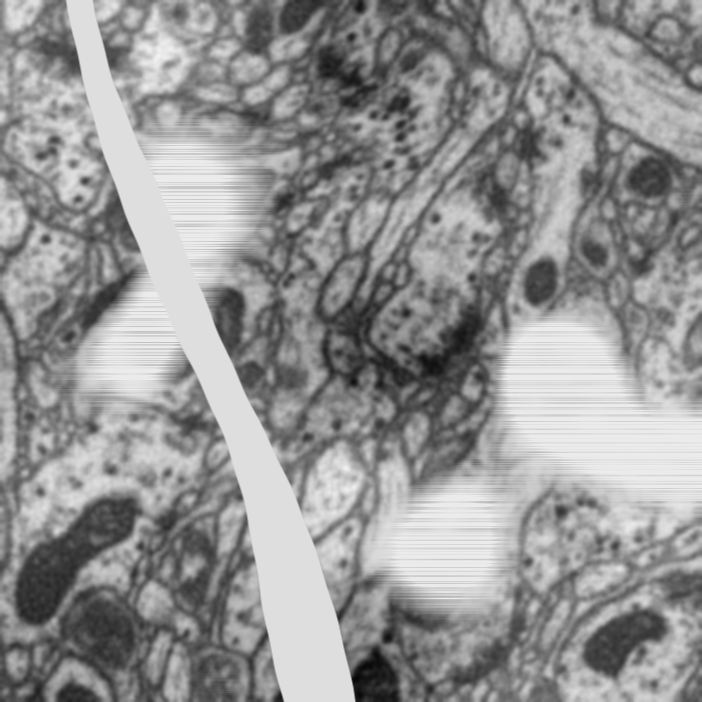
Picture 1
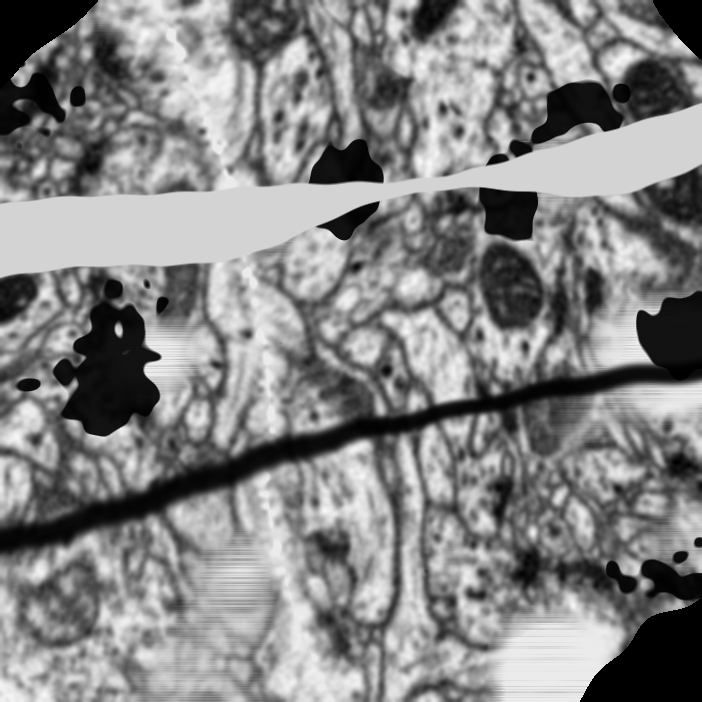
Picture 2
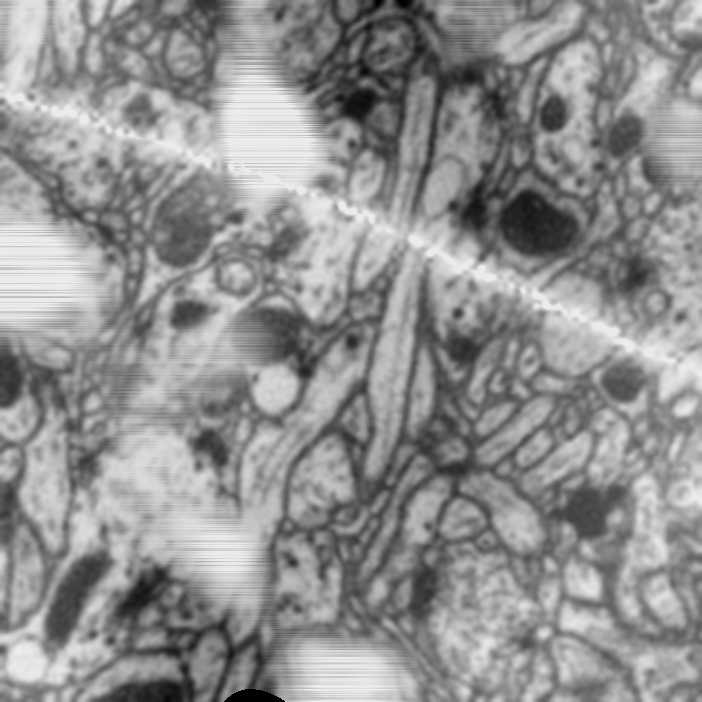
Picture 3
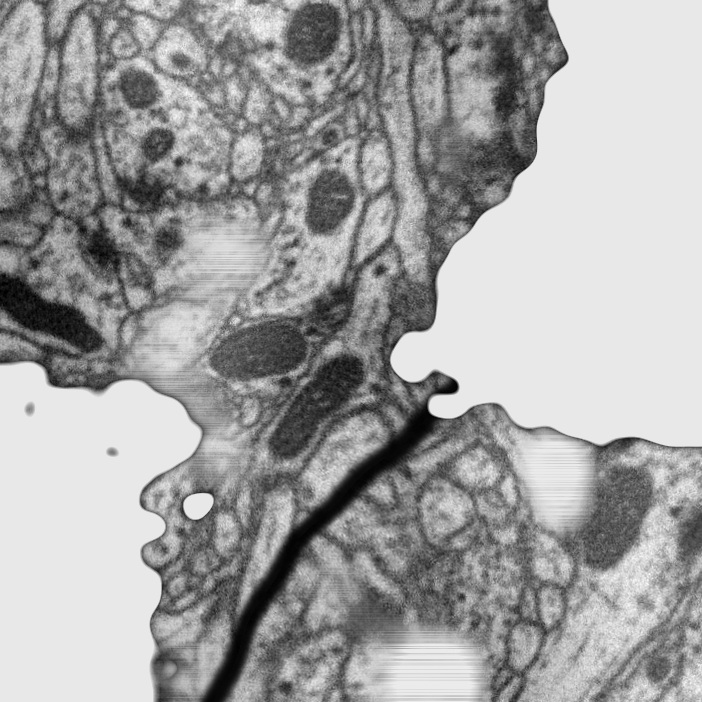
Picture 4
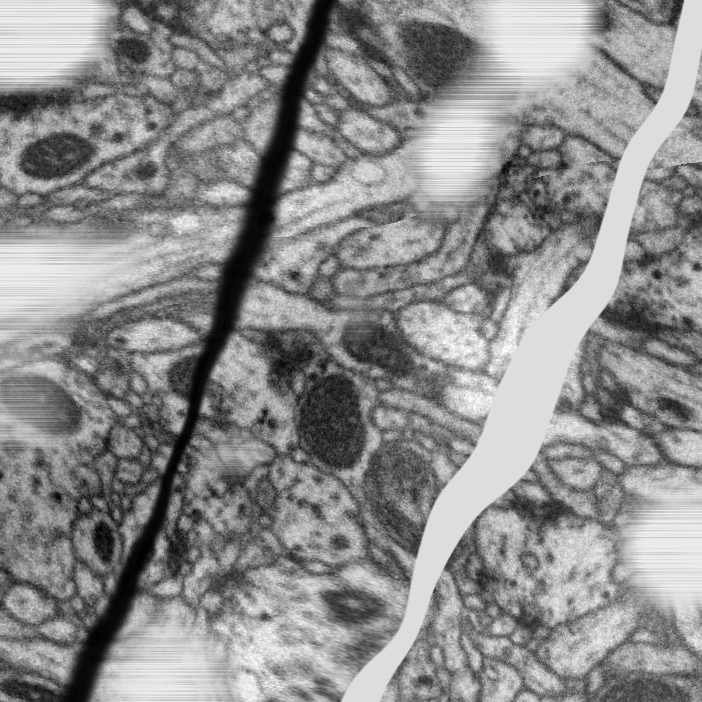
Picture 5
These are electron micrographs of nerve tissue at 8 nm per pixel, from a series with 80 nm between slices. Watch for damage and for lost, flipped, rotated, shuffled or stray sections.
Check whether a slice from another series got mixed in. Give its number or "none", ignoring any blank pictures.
none

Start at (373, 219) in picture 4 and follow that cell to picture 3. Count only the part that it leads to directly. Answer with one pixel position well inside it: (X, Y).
(378, 249)

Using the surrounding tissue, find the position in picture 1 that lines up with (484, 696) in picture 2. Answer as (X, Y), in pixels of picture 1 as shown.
(465, 18)

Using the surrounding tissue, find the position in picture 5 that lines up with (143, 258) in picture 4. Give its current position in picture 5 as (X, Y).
(231, 547)

